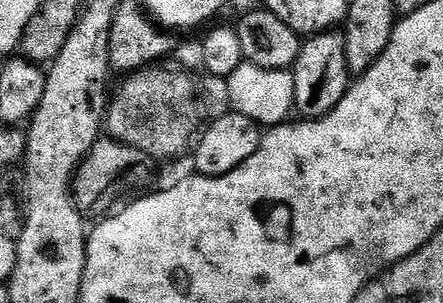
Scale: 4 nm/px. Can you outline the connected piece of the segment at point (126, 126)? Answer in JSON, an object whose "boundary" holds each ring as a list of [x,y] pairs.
{"boundary":[[[156,62],[130,73],[127,81],[110,93],[105,109],[106,135],[141,150],[155,162],[175,160],[186,148],[188,151],[201,128],[194,75],[167,63],[171,62]]]}

